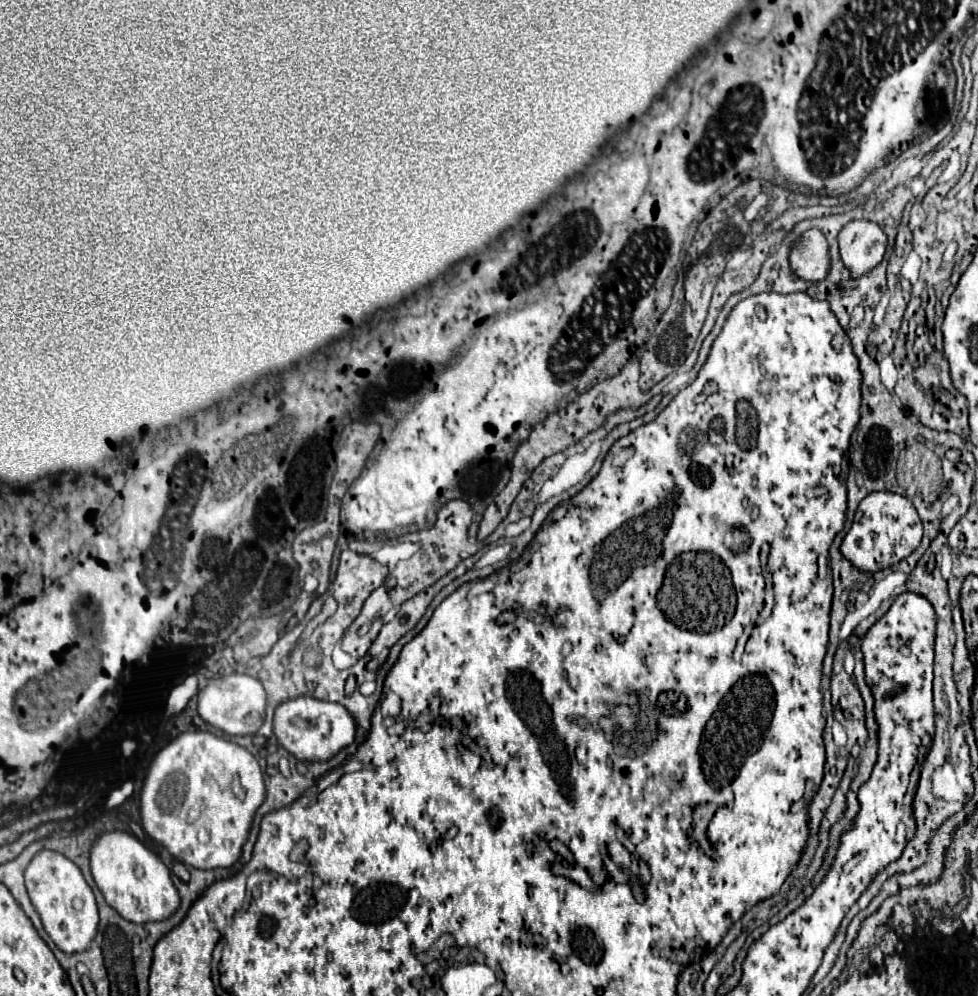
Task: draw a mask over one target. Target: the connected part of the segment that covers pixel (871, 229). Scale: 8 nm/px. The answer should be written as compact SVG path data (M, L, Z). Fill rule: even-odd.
M851 220L839 232L841 260L857 276L869 272L883 260L885 246L887 246L885 230L871 220Z

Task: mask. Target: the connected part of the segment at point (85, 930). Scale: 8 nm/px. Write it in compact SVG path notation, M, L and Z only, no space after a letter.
M41 850L33 856L25 870L25 886L29 898L37 908L41 922L51 936L51 940L63 952L83 952L89 948L93 936L97 934L99 912L91 886L85 882L79 866L55 850Z

